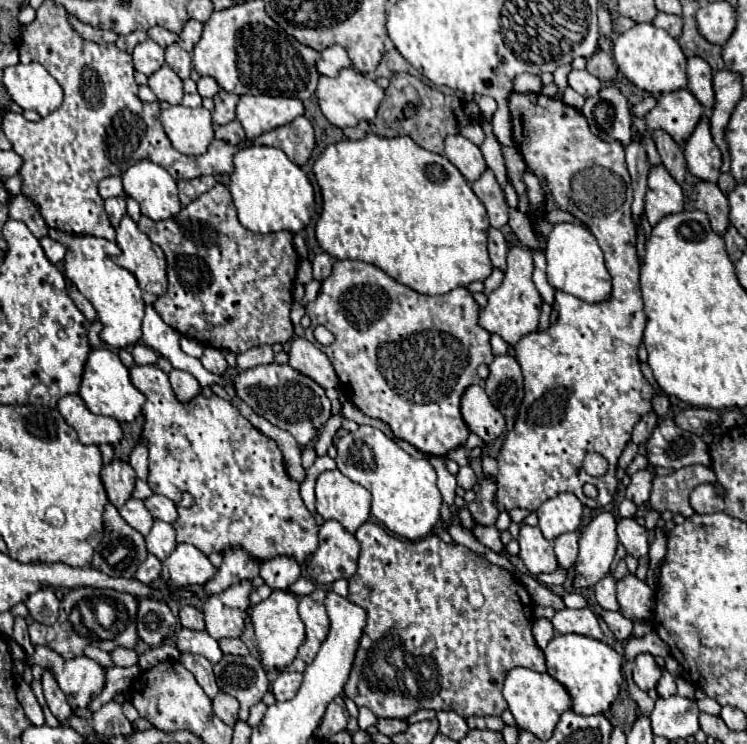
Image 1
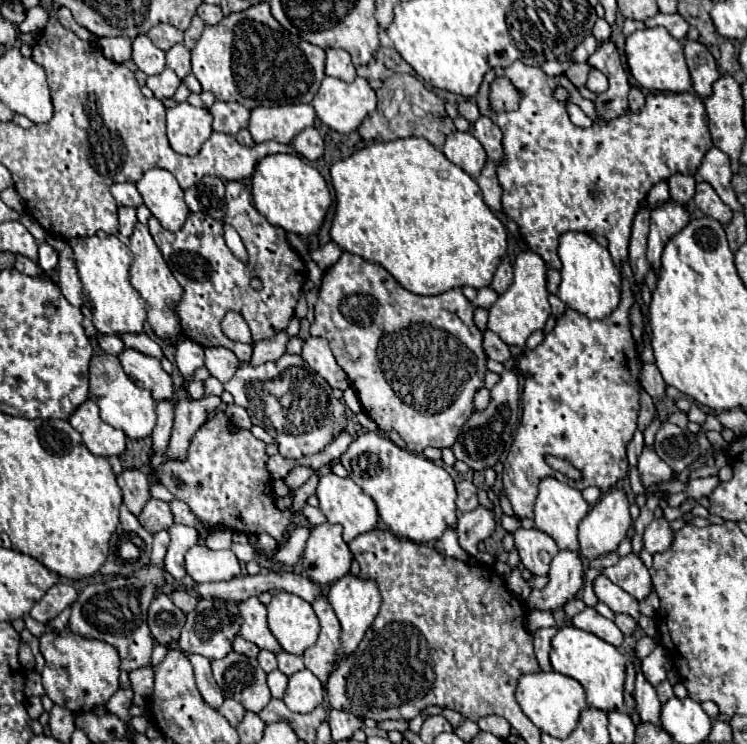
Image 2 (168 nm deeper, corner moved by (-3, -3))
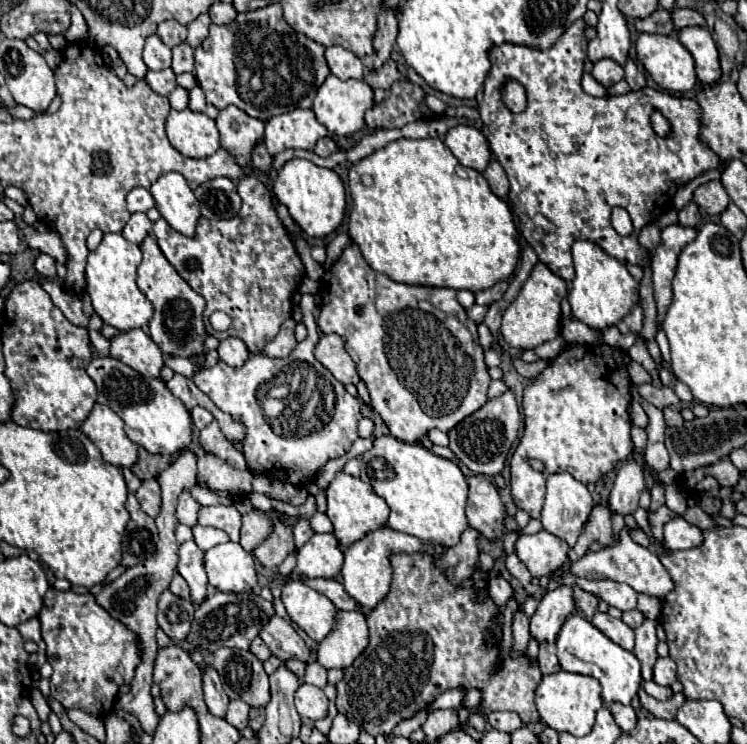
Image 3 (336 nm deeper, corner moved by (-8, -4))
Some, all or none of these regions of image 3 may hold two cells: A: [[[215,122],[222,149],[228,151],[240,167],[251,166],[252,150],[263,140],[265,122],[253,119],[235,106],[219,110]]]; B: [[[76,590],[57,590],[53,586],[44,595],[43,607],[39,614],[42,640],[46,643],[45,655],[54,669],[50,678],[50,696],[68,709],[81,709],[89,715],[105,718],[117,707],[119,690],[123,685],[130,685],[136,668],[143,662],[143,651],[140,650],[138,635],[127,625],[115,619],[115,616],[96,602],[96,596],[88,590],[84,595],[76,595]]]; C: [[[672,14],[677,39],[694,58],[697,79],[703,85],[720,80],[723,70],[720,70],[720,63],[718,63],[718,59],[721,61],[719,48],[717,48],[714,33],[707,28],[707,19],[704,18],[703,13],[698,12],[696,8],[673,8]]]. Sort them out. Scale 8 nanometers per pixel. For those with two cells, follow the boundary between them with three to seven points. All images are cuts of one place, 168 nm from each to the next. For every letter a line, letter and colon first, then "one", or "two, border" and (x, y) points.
A: one
B: one
C: two, border (706, 28), (697, 25), (683, 26), (676, 32)

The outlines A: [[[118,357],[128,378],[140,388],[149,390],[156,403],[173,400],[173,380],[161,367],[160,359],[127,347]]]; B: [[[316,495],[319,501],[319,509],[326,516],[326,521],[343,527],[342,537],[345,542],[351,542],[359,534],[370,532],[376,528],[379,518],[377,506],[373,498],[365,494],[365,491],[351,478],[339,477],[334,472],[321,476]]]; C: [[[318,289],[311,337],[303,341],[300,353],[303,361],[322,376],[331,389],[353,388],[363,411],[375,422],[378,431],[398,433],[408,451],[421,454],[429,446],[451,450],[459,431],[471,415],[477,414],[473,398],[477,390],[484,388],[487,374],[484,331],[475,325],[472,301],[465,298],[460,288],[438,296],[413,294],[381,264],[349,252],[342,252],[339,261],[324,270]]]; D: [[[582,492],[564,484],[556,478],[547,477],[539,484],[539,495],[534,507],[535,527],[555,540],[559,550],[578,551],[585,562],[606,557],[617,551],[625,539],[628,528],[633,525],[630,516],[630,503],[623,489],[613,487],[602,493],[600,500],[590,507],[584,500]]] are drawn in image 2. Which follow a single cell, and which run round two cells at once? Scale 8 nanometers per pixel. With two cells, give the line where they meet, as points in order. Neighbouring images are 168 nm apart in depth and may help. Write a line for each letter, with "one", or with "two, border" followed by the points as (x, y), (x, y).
A: one
B: one
C: two, border (311, 337), (322, 337), (328, 343), (334, 359), (346, 376), (350, 386)
D: two, border (590, 507), (577, 526), (578, 550)

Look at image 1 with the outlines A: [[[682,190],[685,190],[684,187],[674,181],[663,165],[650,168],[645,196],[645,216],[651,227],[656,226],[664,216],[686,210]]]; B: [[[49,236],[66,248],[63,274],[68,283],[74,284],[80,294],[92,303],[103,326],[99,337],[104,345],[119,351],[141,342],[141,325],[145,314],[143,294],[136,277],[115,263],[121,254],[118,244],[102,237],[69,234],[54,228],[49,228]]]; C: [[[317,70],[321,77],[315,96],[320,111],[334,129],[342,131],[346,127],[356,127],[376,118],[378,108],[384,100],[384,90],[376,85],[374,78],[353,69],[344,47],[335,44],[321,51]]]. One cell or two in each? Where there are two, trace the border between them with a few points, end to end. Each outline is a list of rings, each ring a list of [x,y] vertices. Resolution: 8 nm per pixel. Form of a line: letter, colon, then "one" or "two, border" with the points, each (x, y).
A: one
B: one
C: two, border (352, 68), (342, 68), (334, 76), (321, 76)

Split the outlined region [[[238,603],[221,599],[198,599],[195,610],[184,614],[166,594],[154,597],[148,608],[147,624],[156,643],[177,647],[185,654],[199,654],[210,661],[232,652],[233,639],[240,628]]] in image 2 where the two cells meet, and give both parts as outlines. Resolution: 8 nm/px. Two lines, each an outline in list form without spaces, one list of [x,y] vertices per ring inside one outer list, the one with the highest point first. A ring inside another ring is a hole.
[[[166,594],[154,597],[148,608],[147,624],[156,643],[173,648],[177,646],[186,615]]]
[[[198,599],[195,610],[186,614],[177,648],[185,654],[199,654],[210,661],[225,658],[232,652],[233,639],[240,628],[238,603],[221,599]]]

